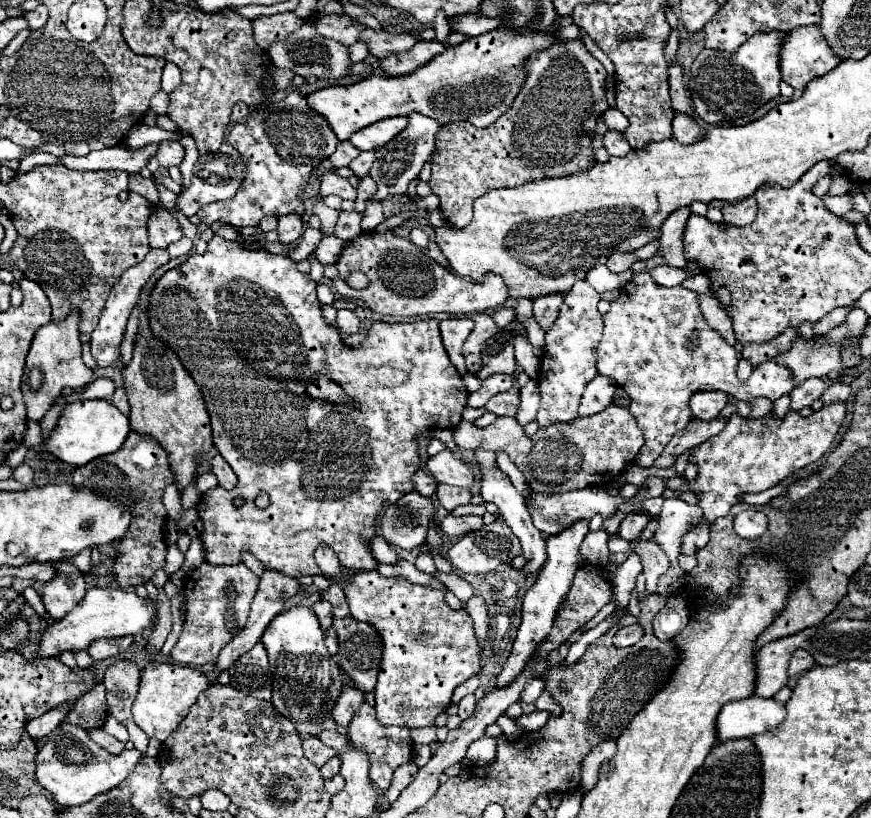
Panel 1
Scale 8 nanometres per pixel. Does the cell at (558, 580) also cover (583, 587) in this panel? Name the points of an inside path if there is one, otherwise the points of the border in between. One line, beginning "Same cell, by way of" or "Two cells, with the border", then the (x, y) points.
Two cells, with the border (548, 634), (551, 632), (559, 607), (564, 603), (564, 598), (567, 598), (568, 590), (571, 588), (572, 582), (574, 582), (576, 572), (582, 567)

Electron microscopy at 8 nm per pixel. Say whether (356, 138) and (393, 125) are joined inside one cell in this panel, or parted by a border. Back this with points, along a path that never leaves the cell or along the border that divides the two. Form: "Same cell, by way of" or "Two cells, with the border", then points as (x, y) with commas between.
Same cell, by way of (374, 136)

